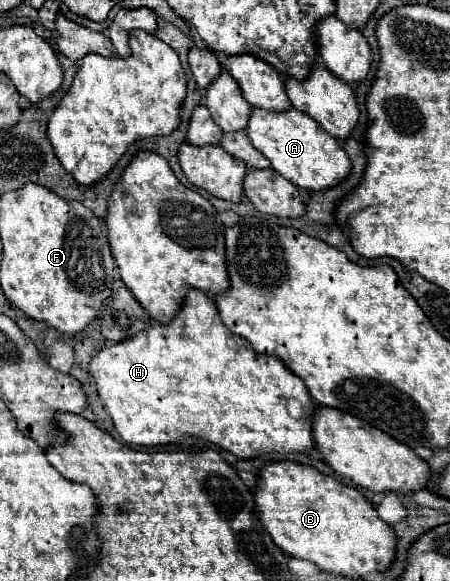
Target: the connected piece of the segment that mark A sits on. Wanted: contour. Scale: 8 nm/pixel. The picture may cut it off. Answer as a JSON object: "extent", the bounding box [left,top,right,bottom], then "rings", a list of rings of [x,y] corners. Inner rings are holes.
{"extent":[245,108,351,192],"rings":[[[253,108],[245,132],[255,148],[267,156],[275,172],[307,192],[323,192],[333,188],[351,172],[351,162],[343,146],[339,146],[339,142],[329,136],[311,116],[305,116],[305,112],[297,108],[289,108],[289,112],[265,112],[261,108]]]}

